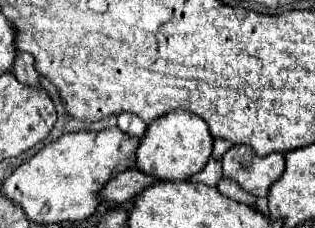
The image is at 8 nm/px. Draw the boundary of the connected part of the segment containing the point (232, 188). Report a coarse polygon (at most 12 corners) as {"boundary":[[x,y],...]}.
{"boundary":[[219,179],[217,191],[225,197],[255,205],[255,197],[245,193],[235,181]]}

